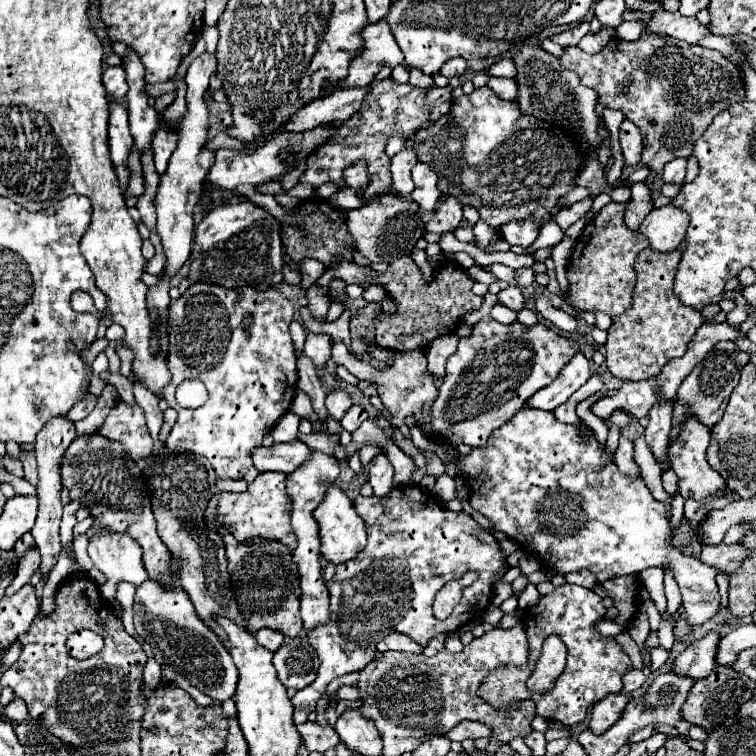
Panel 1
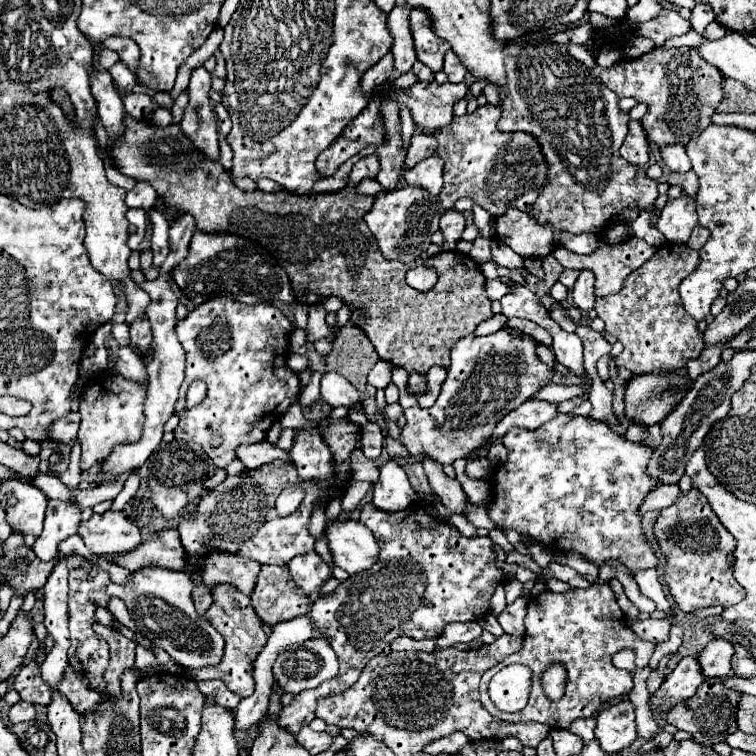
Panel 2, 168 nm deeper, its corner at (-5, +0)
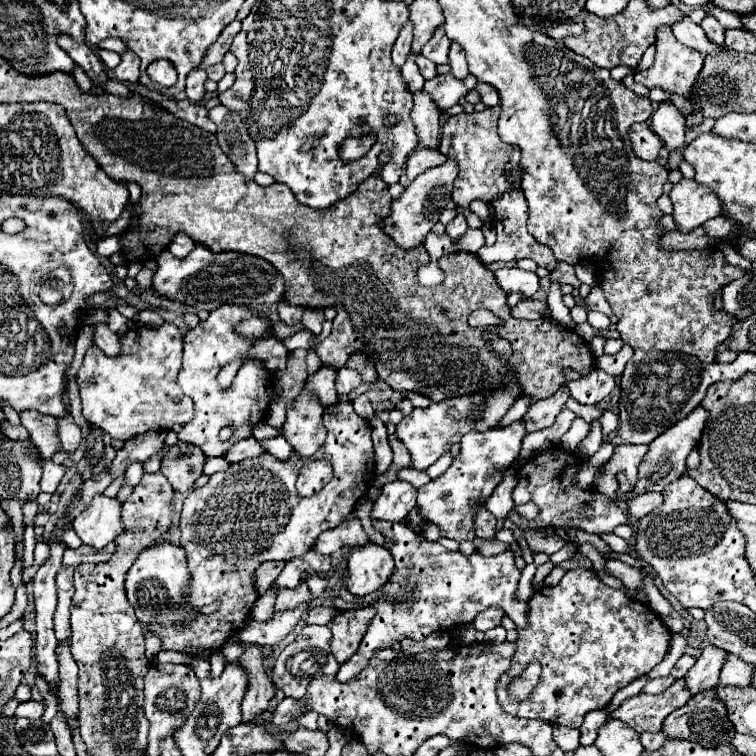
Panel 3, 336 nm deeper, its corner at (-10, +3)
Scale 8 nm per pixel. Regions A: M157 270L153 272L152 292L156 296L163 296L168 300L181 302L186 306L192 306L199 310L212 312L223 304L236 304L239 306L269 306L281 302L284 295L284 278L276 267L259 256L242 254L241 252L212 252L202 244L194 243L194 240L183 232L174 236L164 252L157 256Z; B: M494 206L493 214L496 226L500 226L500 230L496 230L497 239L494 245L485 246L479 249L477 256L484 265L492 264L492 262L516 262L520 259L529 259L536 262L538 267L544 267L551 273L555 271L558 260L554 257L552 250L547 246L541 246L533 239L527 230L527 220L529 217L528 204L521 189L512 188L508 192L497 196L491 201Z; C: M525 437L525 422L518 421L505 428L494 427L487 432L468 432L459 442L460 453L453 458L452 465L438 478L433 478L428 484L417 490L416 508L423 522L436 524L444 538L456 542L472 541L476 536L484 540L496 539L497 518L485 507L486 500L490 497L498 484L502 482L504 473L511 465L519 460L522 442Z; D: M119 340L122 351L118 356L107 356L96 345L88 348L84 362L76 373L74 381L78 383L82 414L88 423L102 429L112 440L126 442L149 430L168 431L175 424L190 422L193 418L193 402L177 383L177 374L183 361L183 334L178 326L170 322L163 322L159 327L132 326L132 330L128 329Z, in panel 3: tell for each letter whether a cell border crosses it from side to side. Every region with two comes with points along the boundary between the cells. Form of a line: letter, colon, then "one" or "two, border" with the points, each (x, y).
A: two, border (196, 244), (182, 258), (176, 257), (166, 249)
B: one
C: two, border (484, 505), (476, 511), (473, 518), (476, 535)
D: one

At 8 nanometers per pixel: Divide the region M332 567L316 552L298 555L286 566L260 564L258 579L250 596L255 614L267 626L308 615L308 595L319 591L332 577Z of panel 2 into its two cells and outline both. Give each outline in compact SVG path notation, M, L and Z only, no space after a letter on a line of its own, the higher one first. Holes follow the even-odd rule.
M316 552L298 555L294 559L291 559L286 566L288 567L291 578L293 578L295 584L297 584L307 595L319 591L323 587L323 584L332 577L333 566L325 563L323 557Z
M260 564L250 599L267 626L309 614L309 597L295 584L287 566Z

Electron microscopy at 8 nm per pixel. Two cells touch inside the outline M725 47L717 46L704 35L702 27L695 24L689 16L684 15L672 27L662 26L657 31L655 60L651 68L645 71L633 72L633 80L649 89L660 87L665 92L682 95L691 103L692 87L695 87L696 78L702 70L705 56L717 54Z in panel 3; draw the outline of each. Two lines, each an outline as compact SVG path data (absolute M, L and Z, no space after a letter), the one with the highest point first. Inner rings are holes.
M684 15L671 27L673 36L679 40L681 44L694 48L705 56L717 54L725 49L725 47L717 46L704 35L702 27L695 24L689 16Z
M665 25L660 27L657 31L655 60L653 65L649 70L634 70L633 80L649 89L660 87L665 90L665 92L675 92L675 94L682 95L688 103L691 103L691 90L692 87L695 87L696 78L700 70L702 70L704 58L704 55L694 50L694 48L689 48L689 46L685 46L681 44L679 40L676 40L671 27Z

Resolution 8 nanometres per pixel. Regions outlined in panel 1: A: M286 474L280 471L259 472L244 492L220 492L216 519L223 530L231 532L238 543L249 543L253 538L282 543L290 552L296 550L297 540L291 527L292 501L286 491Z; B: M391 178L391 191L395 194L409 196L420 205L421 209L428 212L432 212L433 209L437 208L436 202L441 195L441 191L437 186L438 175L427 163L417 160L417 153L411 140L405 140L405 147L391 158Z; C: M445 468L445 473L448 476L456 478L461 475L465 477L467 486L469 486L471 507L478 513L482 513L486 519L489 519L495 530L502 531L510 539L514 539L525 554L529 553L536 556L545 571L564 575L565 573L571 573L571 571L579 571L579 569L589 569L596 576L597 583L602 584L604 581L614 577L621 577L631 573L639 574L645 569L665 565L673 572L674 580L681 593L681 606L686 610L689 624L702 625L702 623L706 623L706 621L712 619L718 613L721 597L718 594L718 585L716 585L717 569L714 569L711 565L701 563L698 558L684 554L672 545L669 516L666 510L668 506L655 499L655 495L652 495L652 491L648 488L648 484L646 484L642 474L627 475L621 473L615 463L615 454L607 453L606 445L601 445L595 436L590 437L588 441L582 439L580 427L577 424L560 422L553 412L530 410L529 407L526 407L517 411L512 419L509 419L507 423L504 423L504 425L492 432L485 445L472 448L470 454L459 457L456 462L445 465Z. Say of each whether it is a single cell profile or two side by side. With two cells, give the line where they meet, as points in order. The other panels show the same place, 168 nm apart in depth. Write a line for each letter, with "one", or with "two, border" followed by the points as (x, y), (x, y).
A: one
B: two, border (417, 160), (410, 169), (410, 176), (413, 182), (410, 196)
C: one

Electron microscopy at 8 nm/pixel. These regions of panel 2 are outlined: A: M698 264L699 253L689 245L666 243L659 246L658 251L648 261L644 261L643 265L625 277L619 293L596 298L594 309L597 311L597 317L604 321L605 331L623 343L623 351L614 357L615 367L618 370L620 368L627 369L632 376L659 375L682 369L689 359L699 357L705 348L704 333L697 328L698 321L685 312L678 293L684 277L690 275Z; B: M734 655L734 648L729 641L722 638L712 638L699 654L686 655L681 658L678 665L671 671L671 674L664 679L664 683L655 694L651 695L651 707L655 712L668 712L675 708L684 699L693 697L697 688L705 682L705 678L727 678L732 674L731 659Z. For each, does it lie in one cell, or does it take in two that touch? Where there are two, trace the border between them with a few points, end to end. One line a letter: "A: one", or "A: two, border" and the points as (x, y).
A: one
B: two, border (698, 654), (699, 668), (704, 678)

